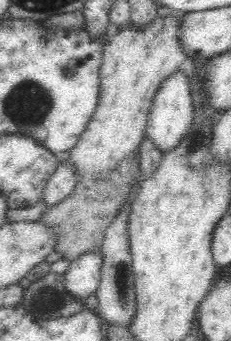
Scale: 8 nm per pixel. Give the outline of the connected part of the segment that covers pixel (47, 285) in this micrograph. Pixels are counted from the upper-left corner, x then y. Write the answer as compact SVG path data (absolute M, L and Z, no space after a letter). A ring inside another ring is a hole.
M53 272L47 273L45 277L41 277L41 279L37 279L37 281L31 281L29 287L23 289L23 297L21 297L19 304L27 310L27 313L37 318L45 319L69 317L69 315L83 310L83 302L81 302L81 300L75 300L75 298L65 290L64 275Z

